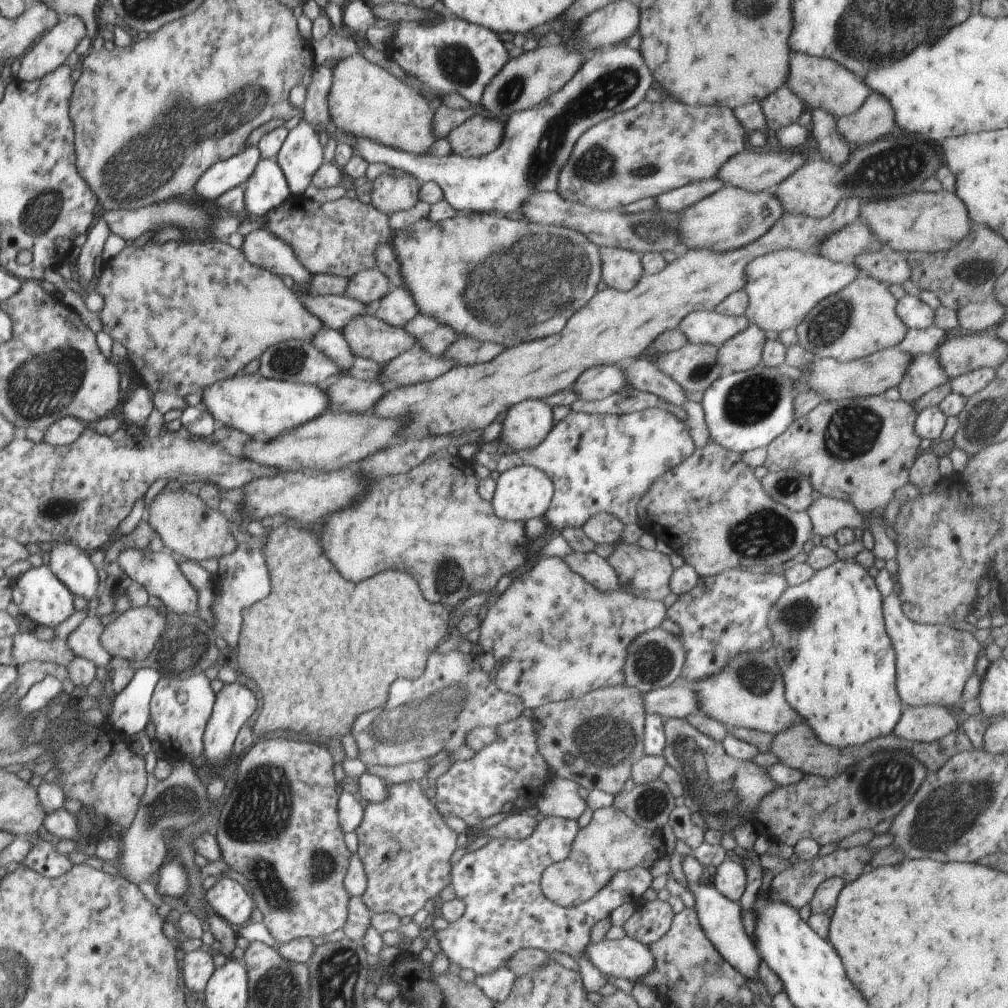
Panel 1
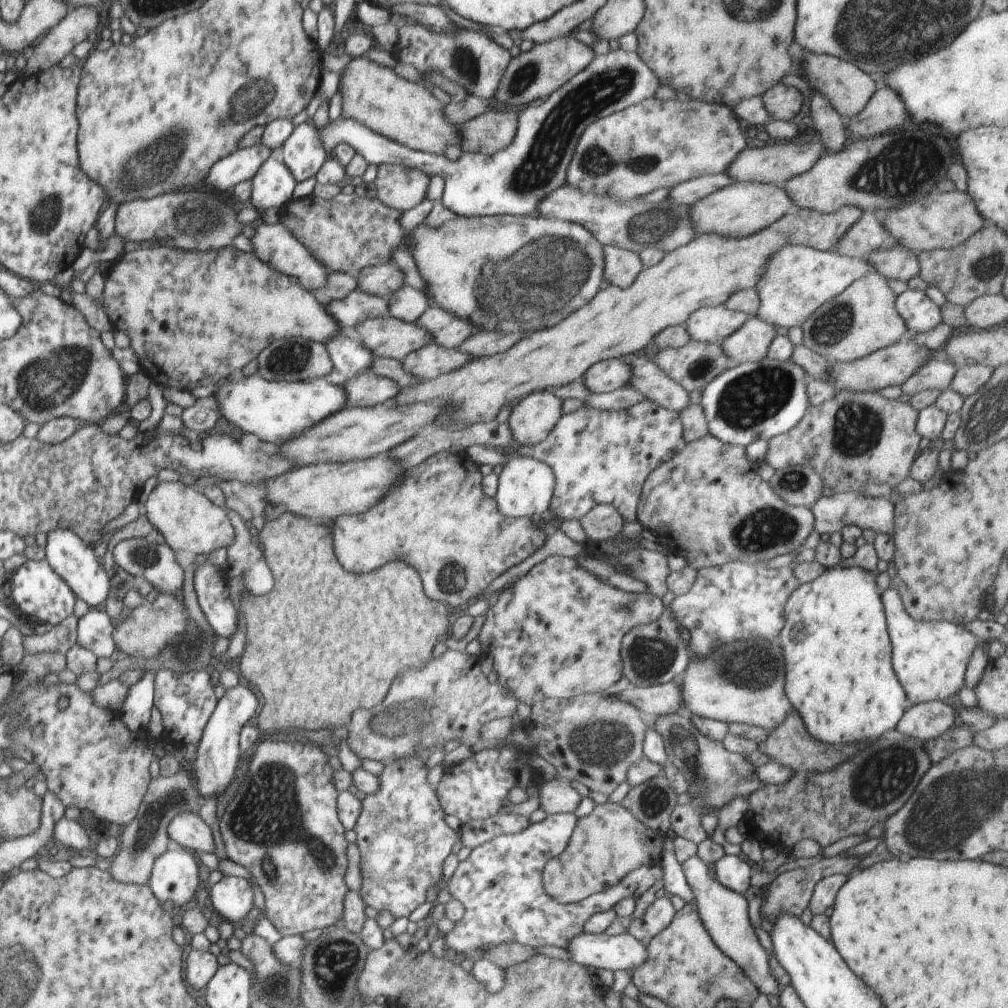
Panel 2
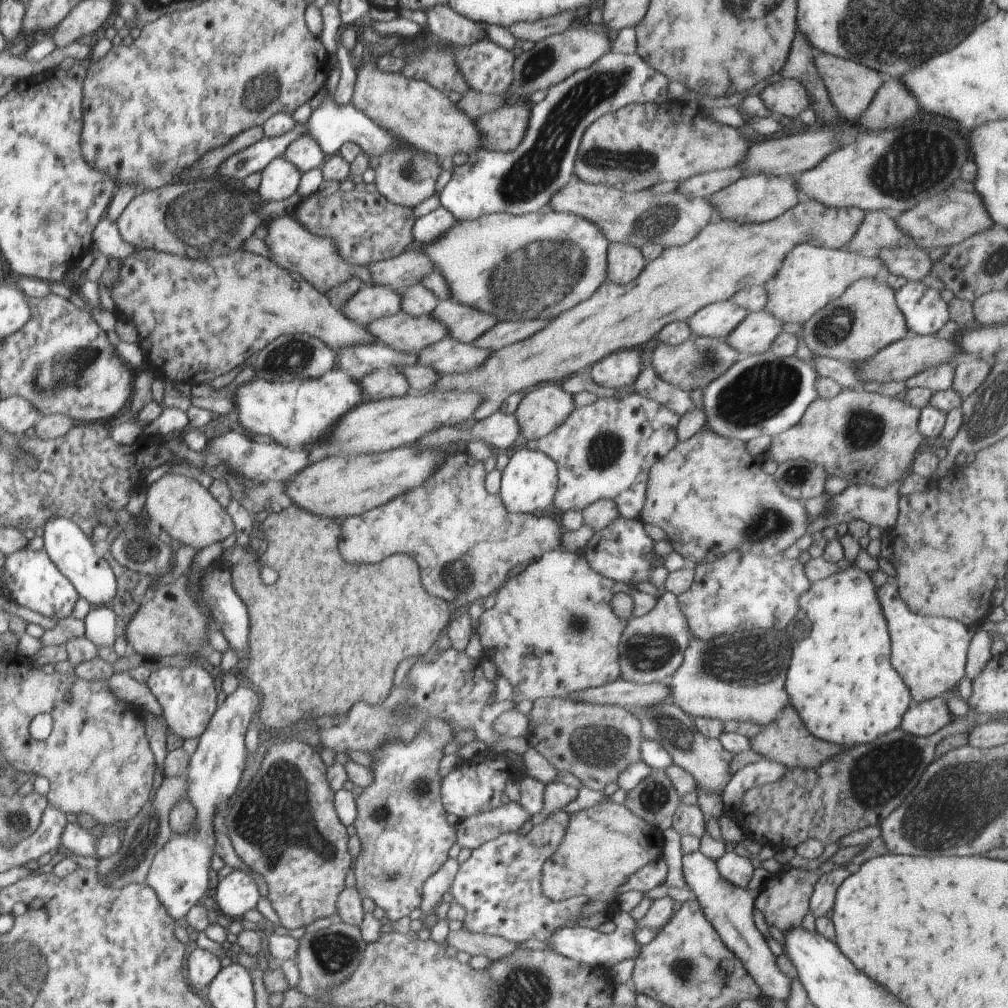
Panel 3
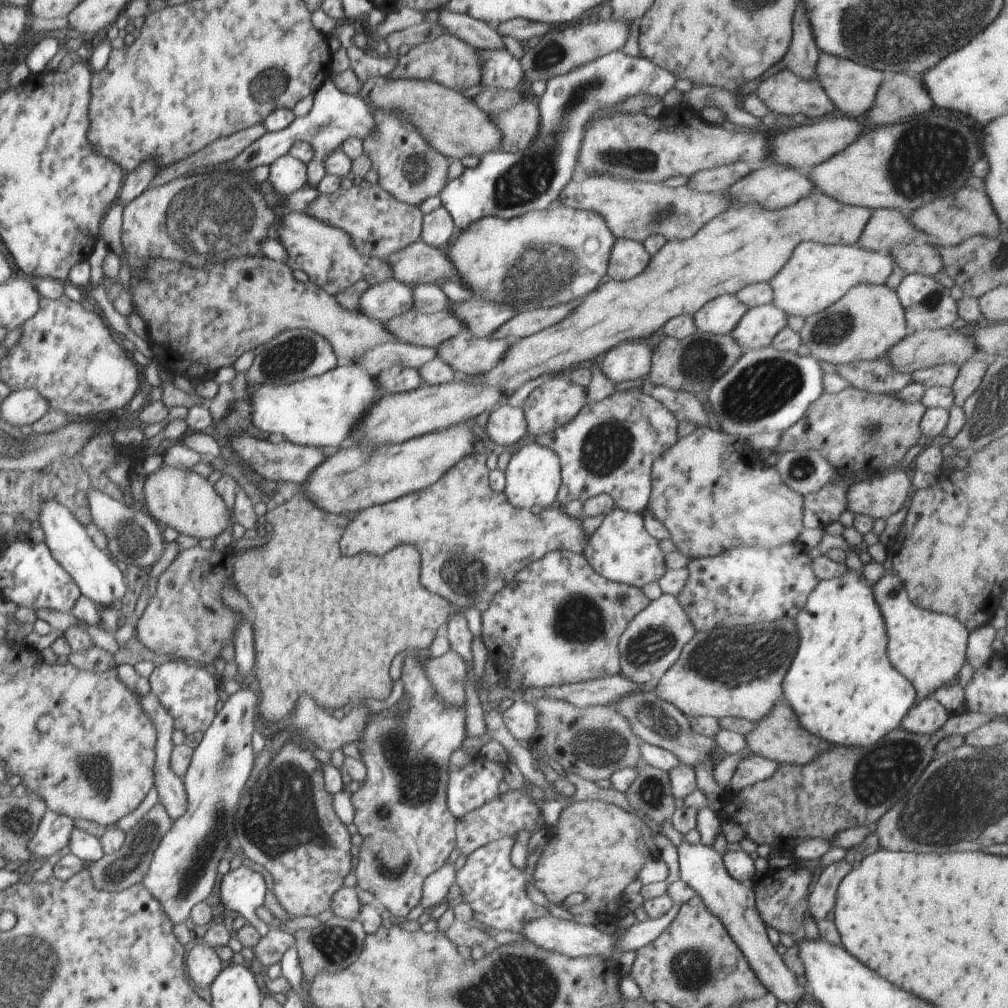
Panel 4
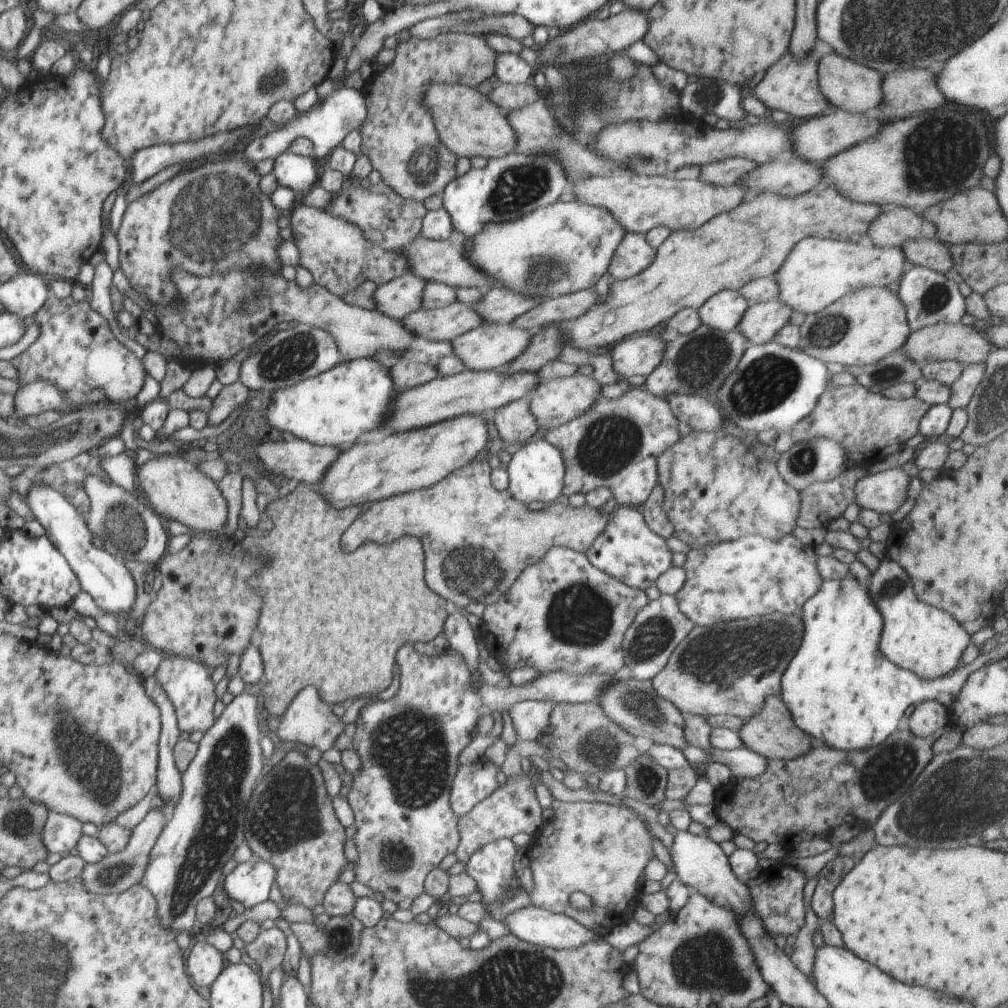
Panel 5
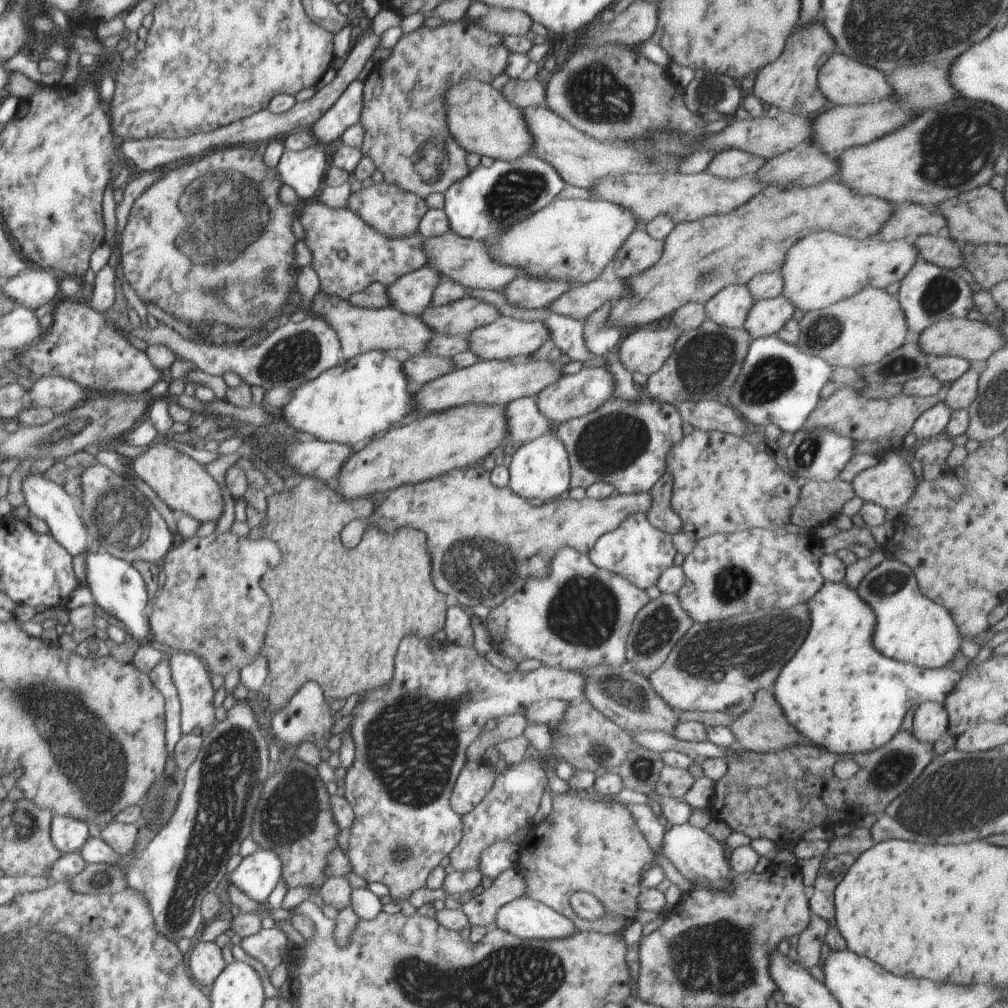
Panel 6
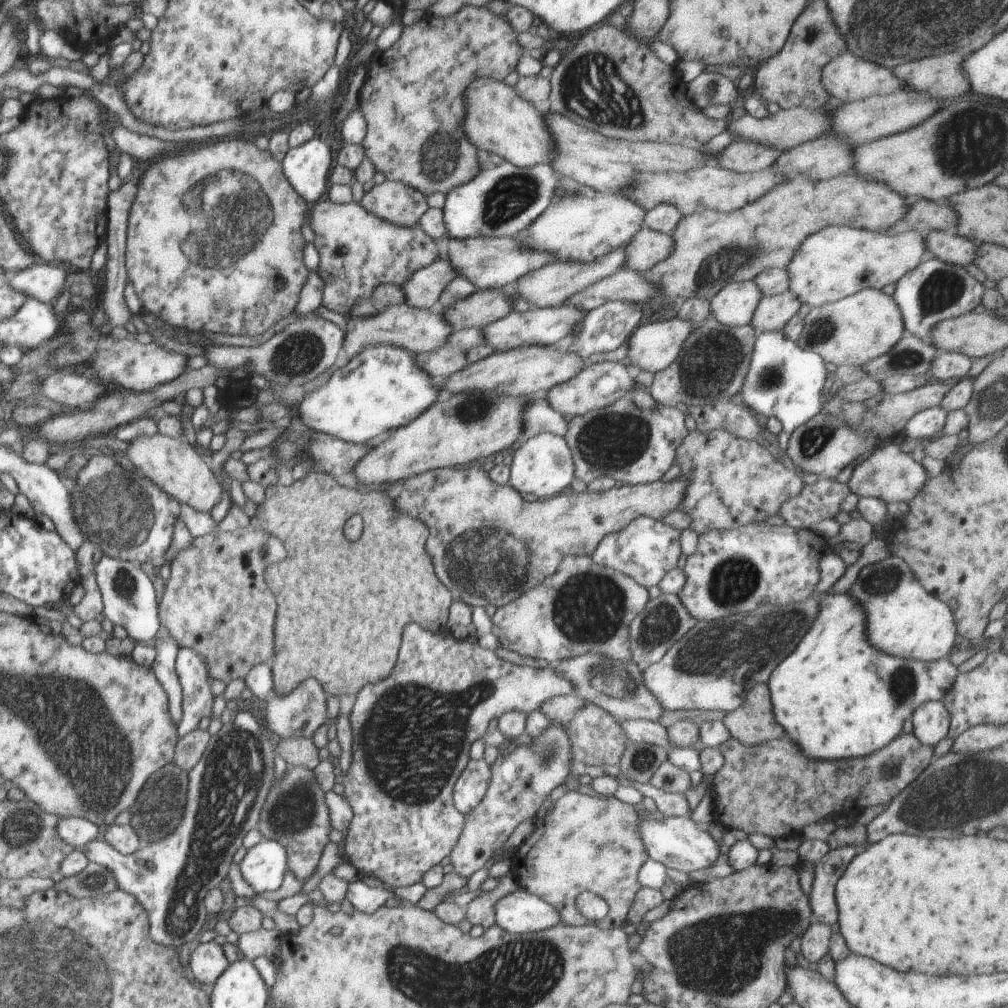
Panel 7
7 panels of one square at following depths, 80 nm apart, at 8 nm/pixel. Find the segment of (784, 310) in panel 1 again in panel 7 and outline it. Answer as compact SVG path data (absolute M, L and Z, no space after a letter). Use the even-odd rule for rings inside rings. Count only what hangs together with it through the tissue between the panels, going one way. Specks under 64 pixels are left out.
M828 225L820 232L808 235L796 254L789 260L785 268L789 276L789 290L798 297L801 304L810 308L821 307L826 303L833 303L856 294L862 289L882 290L887 284L898 282L902 276L916 268L926 250L924 234L915 231L899 232L897 235L888 235L887 232L870 232L854 227Z

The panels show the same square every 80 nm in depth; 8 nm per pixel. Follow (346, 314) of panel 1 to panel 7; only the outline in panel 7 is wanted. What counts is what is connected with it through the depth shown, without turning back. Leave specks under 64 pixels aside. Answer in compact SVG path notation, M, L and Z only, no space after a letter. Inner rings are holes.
M437 258L432 264L413 272L401 286L408 306L417 309L434 309L438 306L444 287L458 275L446 260Z

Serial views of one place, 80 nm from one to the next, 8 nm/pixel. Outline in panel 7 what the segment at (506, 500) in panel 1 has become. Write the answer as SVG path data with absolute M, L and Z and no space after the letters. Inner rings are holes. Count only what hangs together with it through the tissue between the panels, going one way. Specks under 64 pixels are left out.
M542 433L529 438L515 452L510 466L509 486L520 494L532 494L539 499L549 499L562 492L574 477L572 451L564 437Z

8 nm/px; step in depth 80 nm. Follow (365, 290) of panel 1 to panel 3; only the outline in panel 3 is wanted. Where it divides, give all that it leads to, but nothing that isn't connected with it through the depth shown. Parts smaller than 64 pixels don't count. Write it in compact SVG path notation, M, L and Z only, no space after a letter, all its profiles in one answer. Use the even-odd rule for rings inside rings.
M417 244L399 256L380 260L369 266L372 285L388 286L396 292L406 292L410 286L421 284L424 276L436 271L430 258Z

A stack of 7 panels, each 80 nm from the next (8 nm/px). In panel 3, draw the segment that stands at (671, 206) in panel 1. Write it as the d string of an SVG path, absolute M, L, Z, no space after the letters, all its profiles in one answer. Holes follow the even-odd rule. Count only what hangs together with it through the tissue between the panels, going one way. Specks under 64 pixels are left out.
M739 165L733 168L714 170L708 173L698 174L682 181L678 189L682 194L696 196L696 198L710 198L716 192L735 184L743 177L744 172Z

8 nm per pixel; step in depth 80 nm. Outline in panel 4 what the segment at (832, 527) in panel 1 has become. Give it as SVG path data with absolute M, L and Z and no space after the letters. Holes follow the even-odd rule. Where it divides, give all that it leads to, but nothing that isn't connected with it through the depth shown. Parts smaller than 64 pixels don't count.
M904 470L879 478L866 477L861 482L852 483L846 491L847 510L855 516L868 515L874 520L886 520L903 507L912 486Z

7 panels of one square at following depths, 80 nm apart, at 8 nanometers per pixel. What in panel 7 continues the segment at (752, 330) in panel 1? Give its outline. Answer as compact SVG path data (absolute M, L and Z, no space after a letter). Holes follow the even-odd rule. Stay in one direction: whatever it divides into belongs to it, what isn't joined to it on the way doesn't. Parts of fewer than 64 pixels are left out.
M790 291L762 297L751 318L750 325L759 334L782 331L786 323L798 313L801 302Z

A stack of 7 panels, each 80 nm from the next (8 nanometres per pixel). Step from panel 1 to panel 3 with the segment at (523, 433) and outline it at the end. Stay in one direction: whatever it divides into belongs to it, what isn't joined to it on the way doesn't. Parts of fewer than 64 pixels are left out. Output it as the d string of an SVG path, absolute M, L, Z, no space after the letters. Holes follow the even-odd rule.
M549 381L529 390L516 410L520 435L527 442L544 438L574 412L574 394L563 390L562 382Z

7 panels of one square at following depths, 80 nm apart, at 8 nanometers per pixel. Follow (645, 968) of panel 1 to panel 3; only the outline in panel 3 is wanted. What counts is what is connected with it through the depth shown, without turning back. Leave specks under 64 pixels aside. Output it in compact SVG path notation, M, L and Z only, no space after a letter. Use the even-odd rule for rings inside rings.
M615 910L611 920L616 925L612 934L602 934L598 930L583 926L564 926L561 930L554 930L548 938L547 947L561 956L574 960L577 964L588 964L588 966L613 967L615 964L637 957L640 947L634 940L634 932L637 928L637 921L628 912Z

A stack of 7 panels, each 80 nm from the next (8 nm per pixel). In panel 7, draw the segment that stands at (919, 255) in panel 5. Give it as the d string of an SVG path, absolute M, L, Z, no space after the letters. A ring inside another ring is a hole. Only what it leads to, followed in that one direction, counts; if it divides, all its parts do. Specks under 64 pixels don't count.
M930 231L924 234L925 245L932 256L949 265L965 267L973 262L977 246L976 241L968 240L950 231Z

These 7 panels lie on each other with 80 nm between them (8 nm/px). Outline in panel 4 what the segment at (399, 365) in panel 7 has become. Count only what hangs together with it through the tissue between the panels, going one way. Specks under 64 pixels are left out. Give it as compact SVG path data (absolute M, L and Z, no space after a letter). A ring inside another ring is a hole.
M338 364L323 375L287 385L256 384L247 392L251 421L258 430L282 434L295 445L318 448L347 445L353 436L353 428L380 396L375 378L356 364Z

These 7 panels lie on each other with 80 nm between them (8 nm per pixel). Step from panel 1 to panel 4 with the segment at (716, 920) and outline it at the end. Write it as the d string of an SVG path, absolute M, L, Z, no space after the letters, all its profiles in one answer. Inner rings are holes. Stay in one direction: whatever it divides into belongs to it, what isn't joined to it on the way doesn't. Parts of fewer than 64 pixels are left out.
M681 843L677 848L680 878L696 894L700 895L708 912L711 912L724 925L728 936L745 956L756 978L772 992L780 1002L795 1004L806 993L806 988L796 981L796 975L784 964L783 958L770 943L766 934L766 924L756 908L755 890L752 886L743 885L728 874L723 863L722 854L712 846L701 843L690 845Z

